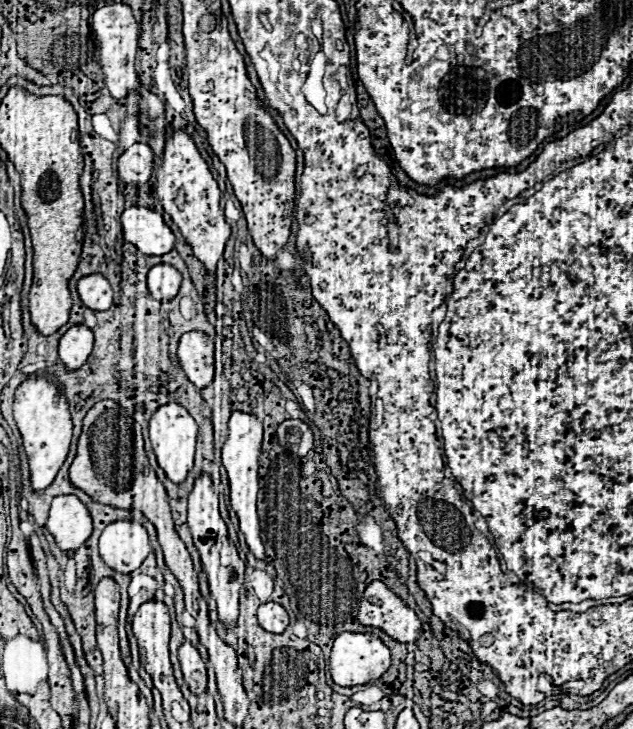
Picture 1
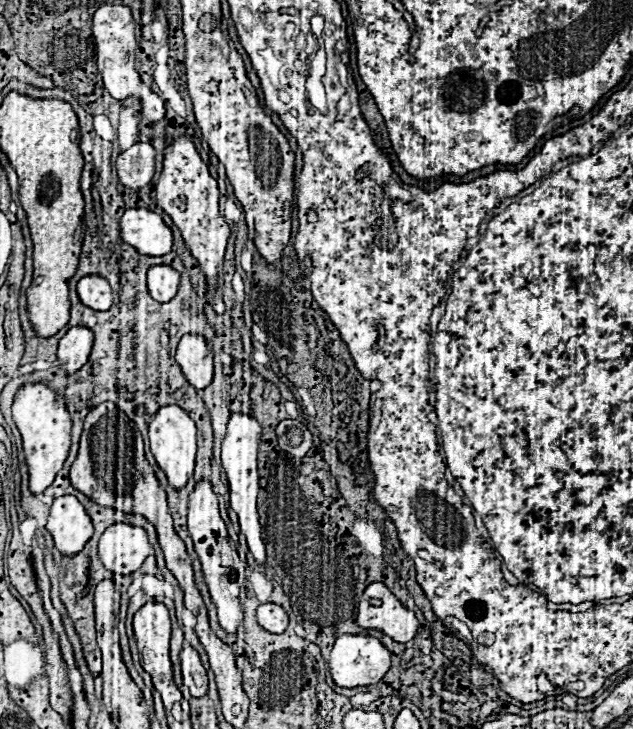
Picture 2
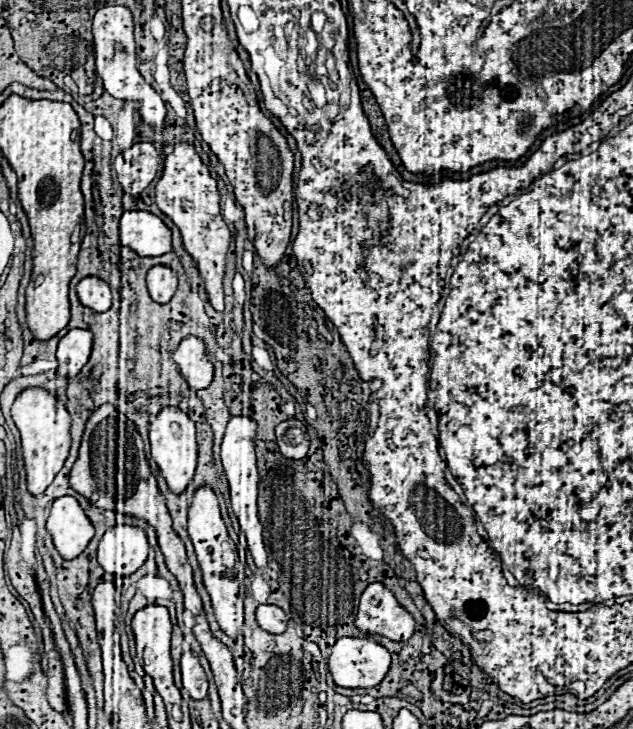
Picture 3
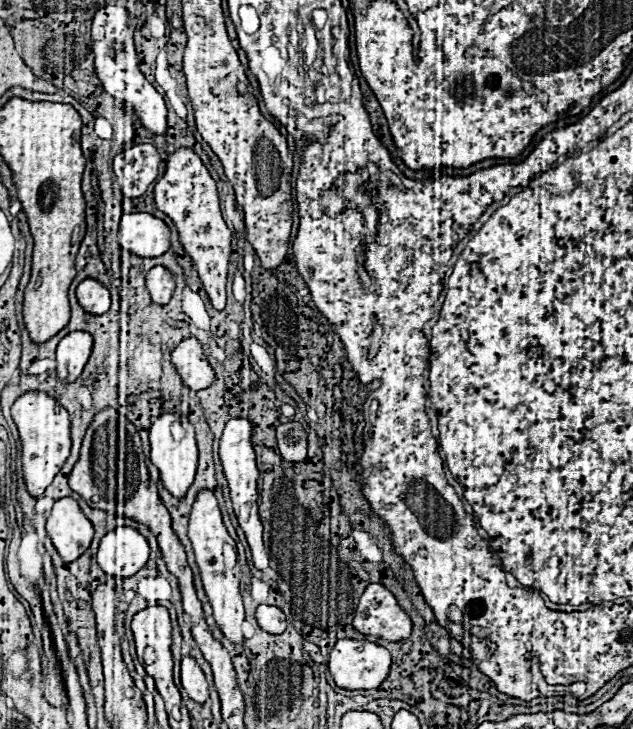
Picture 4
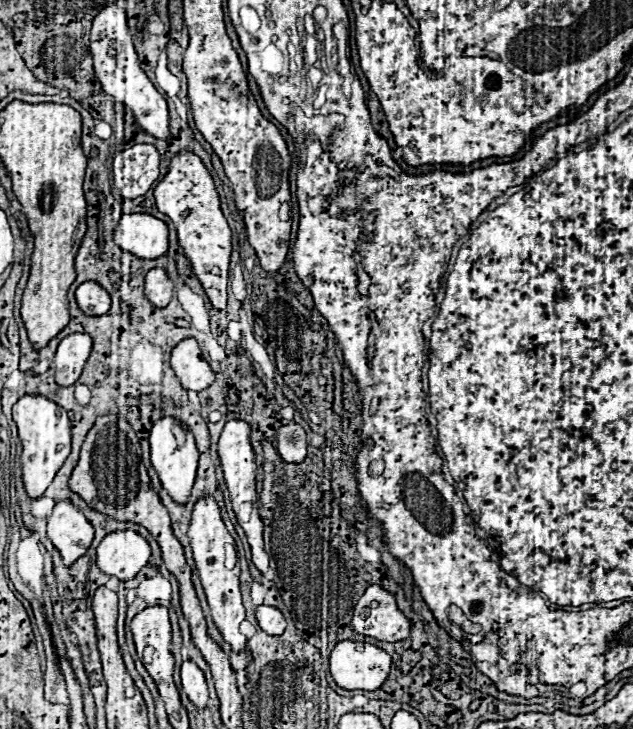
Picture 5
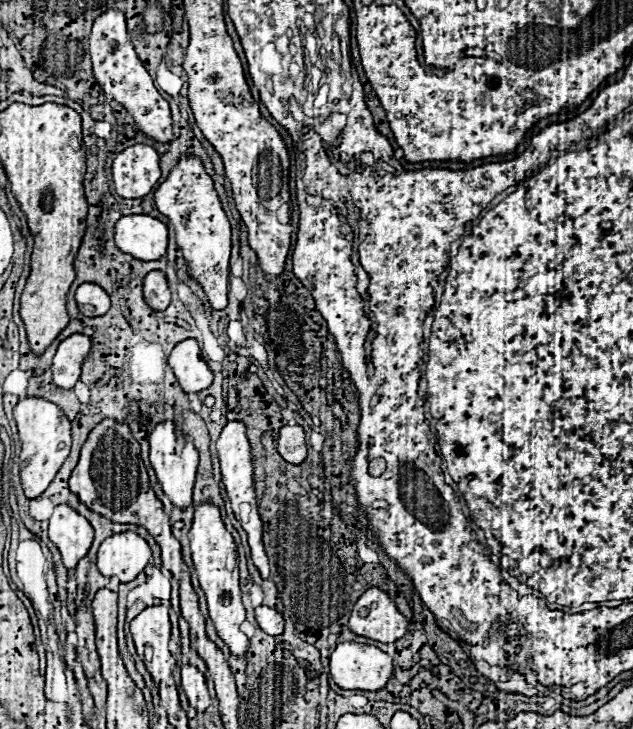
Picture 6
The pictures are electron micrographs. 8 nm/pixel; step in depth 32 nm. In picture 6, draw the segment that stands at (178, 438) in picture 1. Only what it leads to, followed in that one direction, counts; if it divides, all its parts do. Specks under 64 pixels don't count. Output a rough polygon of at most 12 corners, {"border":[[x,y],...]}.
{"border":[[174,422],[150,434],[150,462],[178,508],[192,502],[198,450]]}

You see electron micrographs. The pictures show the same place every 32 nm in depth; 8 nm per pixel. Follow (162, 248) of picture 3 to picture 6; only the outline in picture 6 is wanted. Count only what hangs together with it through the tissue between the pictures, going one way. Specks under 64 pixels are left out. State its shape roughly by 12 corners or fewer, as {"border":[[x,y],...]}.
{"border":[[148,214],[116,222],[114,242],[138,260],[158,260],[168,228]]}

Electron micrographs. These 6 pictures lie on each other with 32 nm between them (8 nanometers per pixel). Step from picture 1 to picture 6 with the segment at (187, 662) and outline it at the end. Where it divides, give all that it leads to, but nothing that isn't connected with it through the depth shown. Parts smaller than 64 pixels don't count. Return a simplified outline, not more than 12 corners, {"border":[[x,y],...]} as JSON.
{"border":[[182,666],[182,690],[198,712],[210,706],[204,674]]}

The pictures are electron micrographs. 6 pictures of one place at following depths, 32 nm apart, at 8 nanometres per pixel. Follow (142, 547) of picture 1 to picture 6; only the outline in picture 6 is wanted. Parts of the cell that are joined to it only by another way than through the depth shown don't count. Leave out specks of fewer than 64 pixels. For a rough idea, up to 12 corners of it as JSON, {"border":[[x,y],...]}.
{"border":[[130,530],[98,548],[98,570],[130,582],[144,570],[152,550]]}

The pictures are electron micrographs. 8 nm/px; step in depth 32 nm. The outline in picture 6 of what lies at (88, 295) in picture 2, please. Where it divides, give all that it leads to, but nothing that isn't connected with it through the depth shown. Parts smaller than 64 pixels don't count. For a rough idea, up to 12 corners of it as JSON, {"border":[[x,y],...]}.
{"border":[[92,282],[76,290],[84,316],[102,316],[110,296]]}

